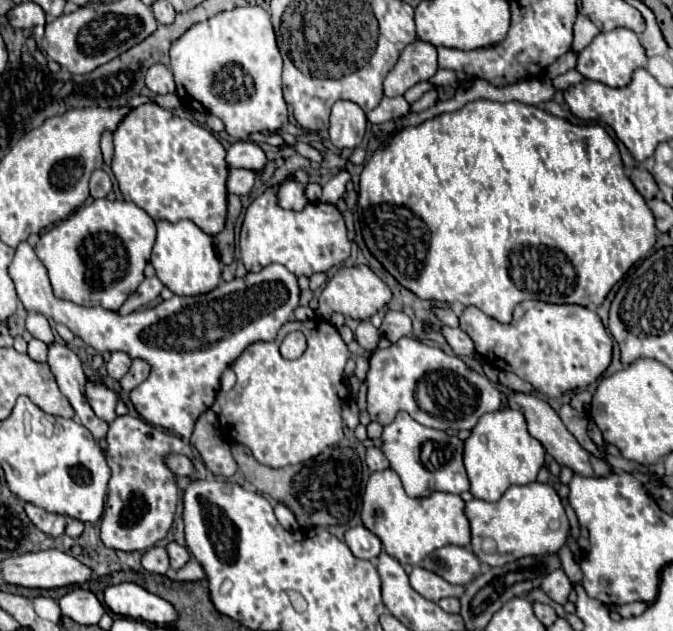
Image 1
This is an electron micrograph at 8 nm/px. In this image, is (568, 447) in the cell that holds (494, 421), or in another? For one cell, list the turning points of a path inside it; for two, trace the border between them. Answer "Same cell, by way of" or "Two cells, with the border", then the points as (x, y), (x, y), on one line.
Two cells, with the border (508, 408), (518, 410), (523, 414), (529, 434), (541, 442), (548, 456)

